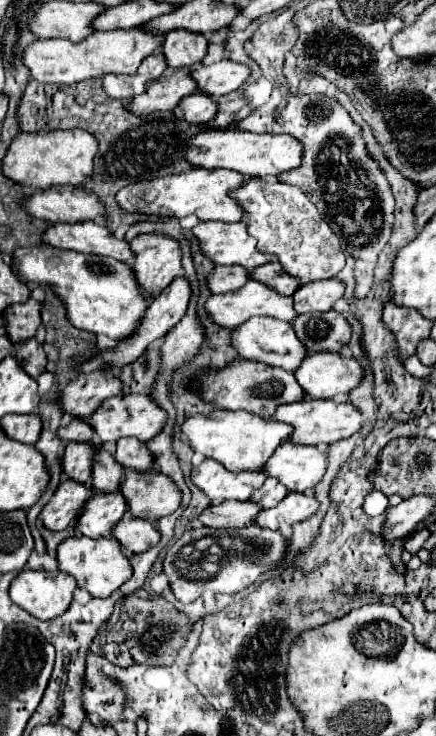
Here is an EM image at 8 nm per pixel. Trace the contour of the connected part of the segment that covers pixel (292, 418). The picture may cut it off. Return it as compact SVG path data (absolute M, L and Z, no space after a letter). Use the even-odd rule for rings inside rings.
M310 397L298 403L286 403L278 407L274 419L292 425L294 433L290 435L290 441L300 445L330 445L360 433L364 427L362 413L352 403L336 403L332 399L310 399Z

